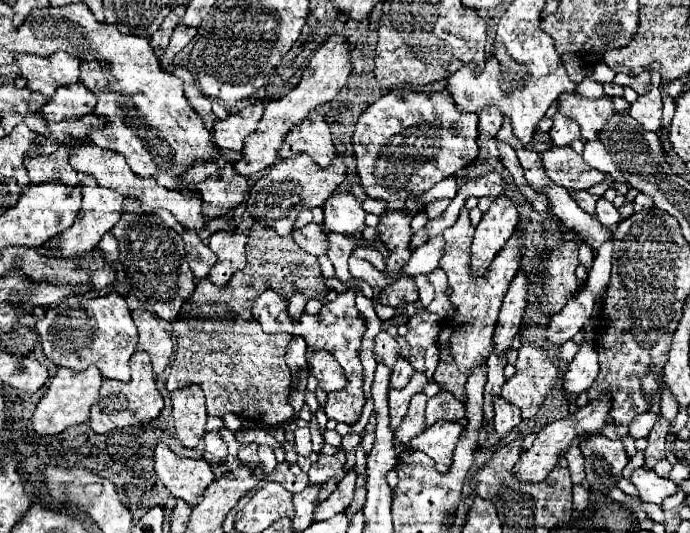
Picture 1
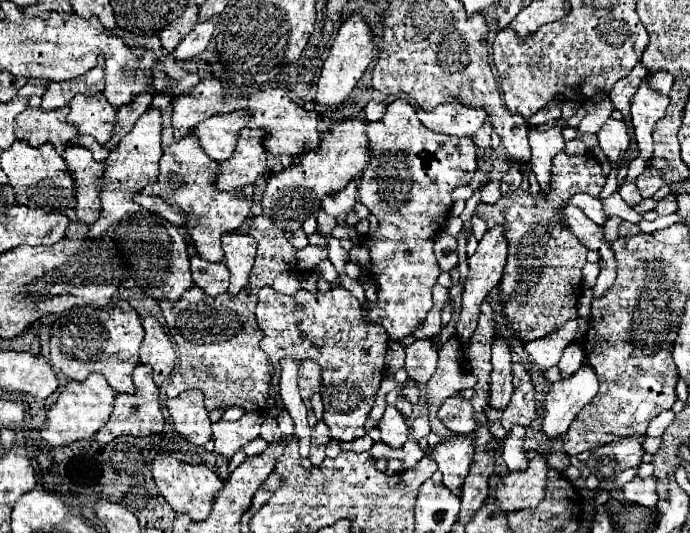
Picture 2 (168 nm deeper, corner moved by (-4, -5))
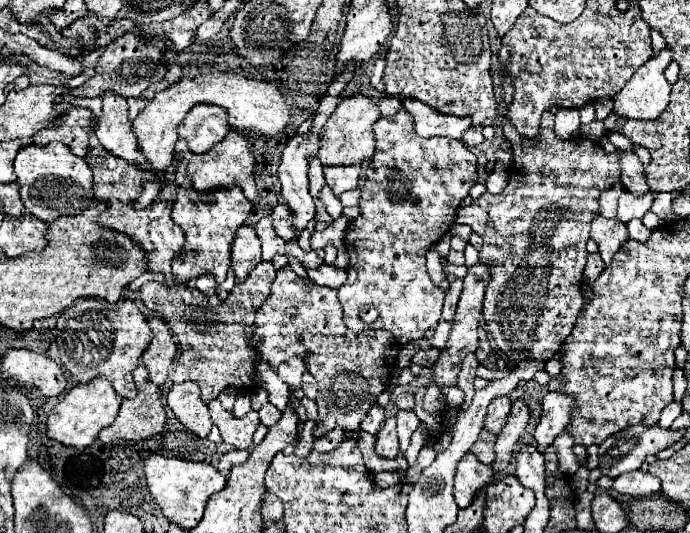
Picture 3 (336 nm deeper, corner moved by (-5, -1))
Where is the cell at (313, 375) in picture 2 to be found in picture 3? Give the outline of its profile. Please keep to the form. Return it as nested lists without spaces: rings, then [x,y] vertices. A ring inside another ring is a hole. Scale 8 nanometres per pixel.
[[[290,358],[288,362],[280,364],[280,368],[278,368],[278,376],[292,388],[302,386],[302,374],[304,372],[306,372],[306,364],[300,358]]]

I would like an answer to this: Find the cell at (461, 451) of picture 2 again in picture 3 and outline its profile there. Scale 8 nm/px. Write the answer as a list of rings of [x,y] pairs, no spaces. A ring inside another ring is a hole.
[[[466,452],[460,460],[454,476],[454,498],[460,508],[472,502],[472,496],[492,484],[494,470],[488,464],[482,464],[472,452]]]

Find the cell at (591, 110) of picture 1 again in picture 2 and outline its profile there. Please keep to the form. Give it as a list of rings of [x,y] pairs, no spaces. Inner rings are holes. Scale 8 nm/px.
[[[609,118],[603,128],[597,134],[599,138],[599,146],[603,150],[603,154],[609,158],[611,166],[619,166],[621,160],[625,158],[625,152],[629,148],[629,134],[627,134],[627,126],[623,120],[613,120]]]

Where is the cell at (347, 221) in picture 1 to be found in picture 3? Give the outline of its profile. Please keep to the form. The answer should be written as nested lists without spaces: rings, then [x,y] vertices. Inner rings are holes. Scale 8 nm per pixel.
[[[348,166],[348,168],[324,168],[326,184],[332,188],[336,196],[340,196],[346,190],[354,190],[358,186],[358,176],[360,176],[360,166]]]

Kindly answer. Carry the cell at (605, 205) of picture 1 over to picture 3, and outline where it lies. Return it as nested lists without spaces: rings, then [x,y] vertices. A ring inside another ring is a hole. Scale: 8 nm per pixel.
[[[630,220],[626,226],[628,226],[628,236],[632,240],[638,240],[638,242],[646,242],[648,240],[650,230],[642,224],[642,220]]]

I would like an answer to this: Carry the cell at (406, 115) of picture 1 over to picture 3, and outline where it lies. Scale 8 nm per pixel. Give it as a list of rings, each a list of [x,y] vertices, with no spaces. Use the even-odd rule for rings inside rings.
[[[400,108],[390,118],[380,118],[374,124],[376,152],[366,170],[366,180],[360,196],[360,216],[348,224],[346,230],[346,252],[350,256],[348,278],[340,290],[340,304],[344,308],[344,324],[352,332],[362,330],[388,330],[400,344],[424,338],[428,328],[436,328],[444,304],[444,290],[434,286],[426,272],[426,252],[454,226],[460,200],[468,196],[468,190],[476,184],[476,156],[460,140],[452,138],[422,138],[414,130],[414,118]],[[362,308],[376,308],[380,312],[378,320],[366,324],[360,318]]]

